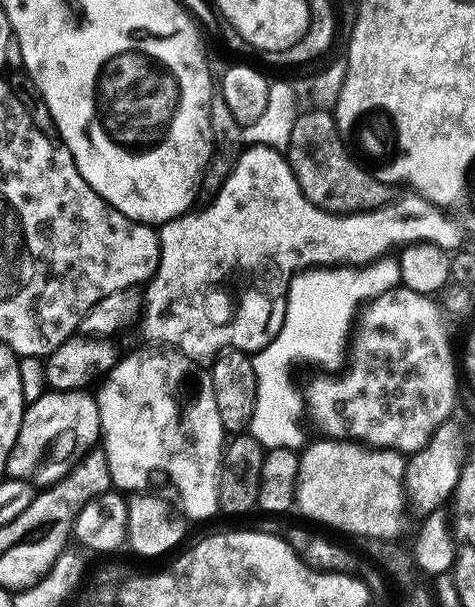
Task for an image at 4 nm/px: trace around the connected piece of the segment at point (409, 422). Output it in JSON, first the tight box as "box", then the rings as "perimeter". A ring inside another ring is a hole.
{"box":[306,288,458,454],"perimeter":[[[391,288],[386,290],[386,294],[382,294],[378,298],[369,300],[366,307],[359,313],[358,323],[354,328],[354,335],[350,340],[350,351],[346,356],[346,367],[343,369],[344,376],[326,374],[322,376],[322,380],[316,380],[309,386],[308,392],[306,388],[306,406],[313,416],[324,427],[323,435],[328,438],[347,438],[357,442],[363,442],[374,448],[393,448],[394,451],[401,454],[411,454],[417,452],[419,448],[424,448],[426,442],[432,436],[436,427],[443,420],[449,419],[453,415],[452,412],[456,408],[456,376],[458,380],[458,356],[452,353],[452,340],[448,337],[448,328],[444,325],[445,313],[442,311],[439,303],[435,304],[432,296],[423,296],[414,290],[405,288]]]}

